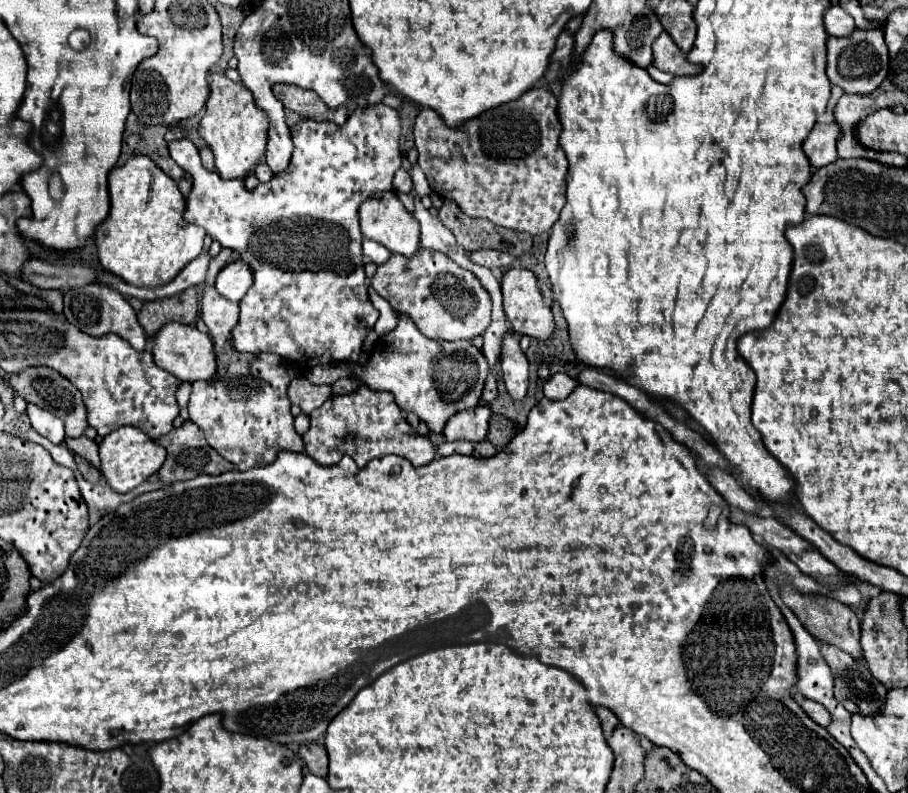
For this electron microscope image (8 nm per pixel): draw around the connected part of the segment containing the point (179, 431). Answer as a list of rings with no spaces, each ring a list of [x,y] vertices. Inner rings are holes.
[[[186,419],[180,427],[172,429],[170,433],[166,433],[166,437],[158,437],[156,439],[158,445],[162,445],[168,451],[168,457],[164,461],[164,465],[158,471],[158,477],[162,483],[172,485],[176,481],[186,481],[186,479],[194,479],[198,475],[220,475],[224,471],[234,469],[224,457],[220,457],[204,439],[202,431],[190,421]]]

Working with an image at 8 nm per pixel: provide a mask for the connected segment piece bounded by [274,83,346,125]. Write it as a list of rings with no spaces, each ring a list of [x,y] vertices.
[[[280,83],[274,85],[274,95],[284,103],[286,109],[300,113],[306,119],[316,119],[316,121],[332,121],[332,123],[344,123],[346,121],[346,107],[336,107],[330,109],[314,91],[310,89],[300,89],[296,85]]]

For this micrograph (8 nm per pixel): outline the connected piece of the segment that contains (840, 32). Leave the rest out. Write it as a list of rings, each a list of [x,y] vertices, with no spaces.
[[[836,5],[824,13],[824,29],[828,35],[844,37],[854,31],[854,19],[842,7]]]

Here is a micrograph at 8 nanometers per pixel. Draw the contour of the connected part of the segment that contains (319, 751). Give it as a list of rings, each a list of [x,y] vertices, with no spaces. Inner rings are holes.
[[[306,743],[298,749],[298,755],[302,757],[302,761],[306,763],[310,773],[314,773],[318,777],[328,775],[328,755],[326,755],[326,749],[322,745]]]

